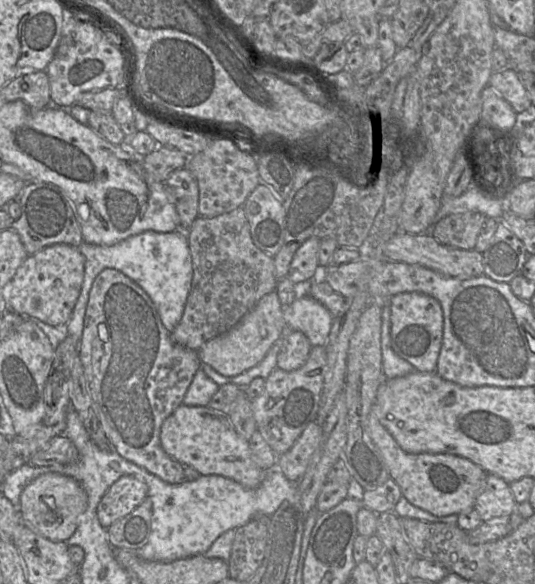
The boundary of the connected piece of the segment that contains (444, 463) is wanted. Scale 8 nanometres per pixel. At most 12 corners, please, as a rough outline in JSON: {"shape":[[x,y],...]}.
{"shape":[[371,439],[408,502],[438,517],[474,508],[488,474],[458,455]]}

